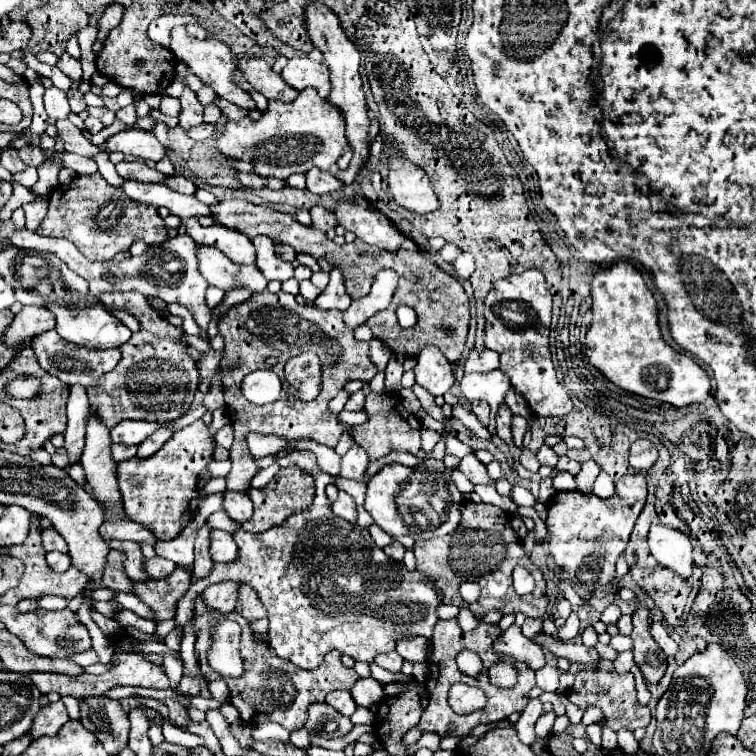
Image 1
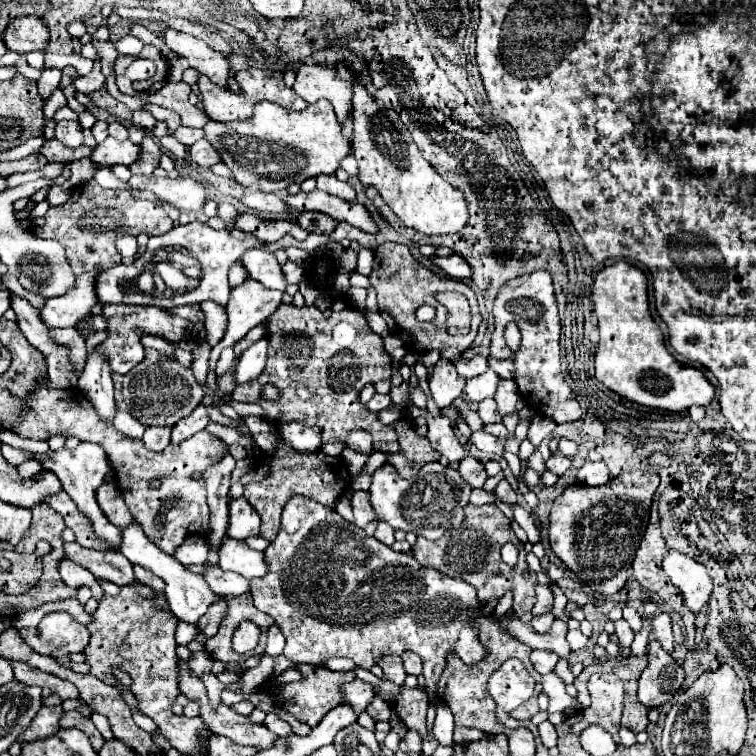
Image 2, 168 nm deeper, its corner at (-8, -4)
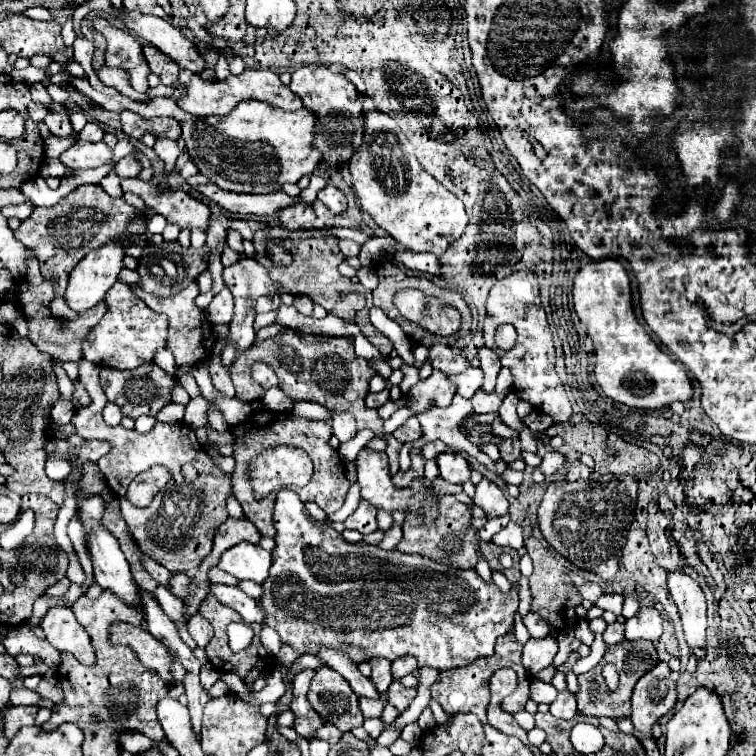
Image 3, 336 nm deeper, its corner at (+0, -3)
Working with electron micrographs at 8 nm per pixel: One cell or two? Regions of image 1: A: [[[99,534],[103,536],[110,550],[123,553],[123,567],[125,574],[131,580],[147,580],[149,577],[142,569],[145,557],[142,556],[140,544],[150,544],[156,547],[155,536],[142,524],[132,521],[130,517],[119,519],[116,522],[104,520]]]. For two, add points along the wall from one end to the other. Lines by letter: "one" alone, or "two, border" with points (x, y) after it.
A: two, border (105, 539), (130, 540), (139, 544)

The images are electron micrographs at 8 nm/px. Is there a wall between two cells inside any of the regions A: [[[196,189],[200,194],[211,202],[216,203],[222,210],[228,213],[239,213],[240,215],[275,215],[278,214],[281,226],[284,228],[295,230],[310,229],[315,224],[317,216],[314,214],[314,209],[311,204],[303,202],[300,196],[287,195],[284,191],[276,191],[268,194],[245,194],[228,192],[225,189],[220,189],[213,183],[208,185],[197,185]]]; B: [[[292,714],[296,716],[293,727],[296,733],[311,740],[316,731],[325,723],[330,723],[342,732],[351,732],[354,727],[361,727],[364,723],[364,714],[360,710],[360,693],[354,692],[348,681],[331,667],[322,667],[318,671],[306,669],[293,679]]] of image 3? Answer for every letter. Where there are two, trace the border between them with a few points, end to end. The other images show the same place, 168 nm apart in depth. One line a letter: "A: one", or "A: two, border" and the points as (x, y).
A: two, border (302, 202), (294, 202), (276, 213)
B: two, border (315, 672), (309, 682), (306, 700), (325, 722)

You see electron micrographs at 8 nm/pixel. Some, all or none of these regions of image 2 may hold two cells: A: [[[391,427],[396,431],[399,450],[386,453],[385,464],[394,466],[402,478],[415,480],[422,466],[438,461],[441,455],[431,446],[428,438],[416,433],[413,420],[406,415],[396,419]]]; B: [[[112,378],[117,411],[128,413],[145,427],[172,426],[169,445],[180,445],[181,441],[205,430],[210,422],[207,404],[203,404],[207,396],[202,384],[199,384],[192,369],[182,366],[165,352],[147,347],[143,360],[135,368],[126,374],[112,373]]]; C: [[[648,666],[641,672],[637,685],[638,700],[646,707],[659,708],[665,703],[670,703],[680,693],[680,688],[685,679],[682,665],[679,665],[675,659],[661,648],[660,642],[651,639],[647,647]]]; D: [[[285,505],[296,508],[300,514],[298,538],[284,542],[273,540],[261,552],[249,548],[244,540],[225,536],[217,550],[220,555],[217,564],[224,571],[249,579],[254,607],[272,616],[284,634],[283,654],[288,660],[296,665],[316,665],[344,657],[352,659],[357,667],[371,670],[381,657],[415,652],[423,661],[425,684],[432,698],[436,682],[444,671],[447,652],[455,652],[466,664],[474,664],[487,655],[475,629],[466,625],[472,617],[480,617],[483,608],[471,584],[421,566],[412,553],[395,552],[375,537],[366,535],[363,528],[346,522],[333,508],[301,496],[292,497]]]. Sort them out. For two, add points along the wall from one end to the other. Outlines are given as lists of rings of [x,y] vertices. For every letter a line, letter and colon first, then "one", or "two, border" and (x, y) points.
A: one
B: two, border (202, 403), (182, 417), (173, 427)
C: one
D: two, border (263, 551), (266, 563), (265, 573), (249, 579)

